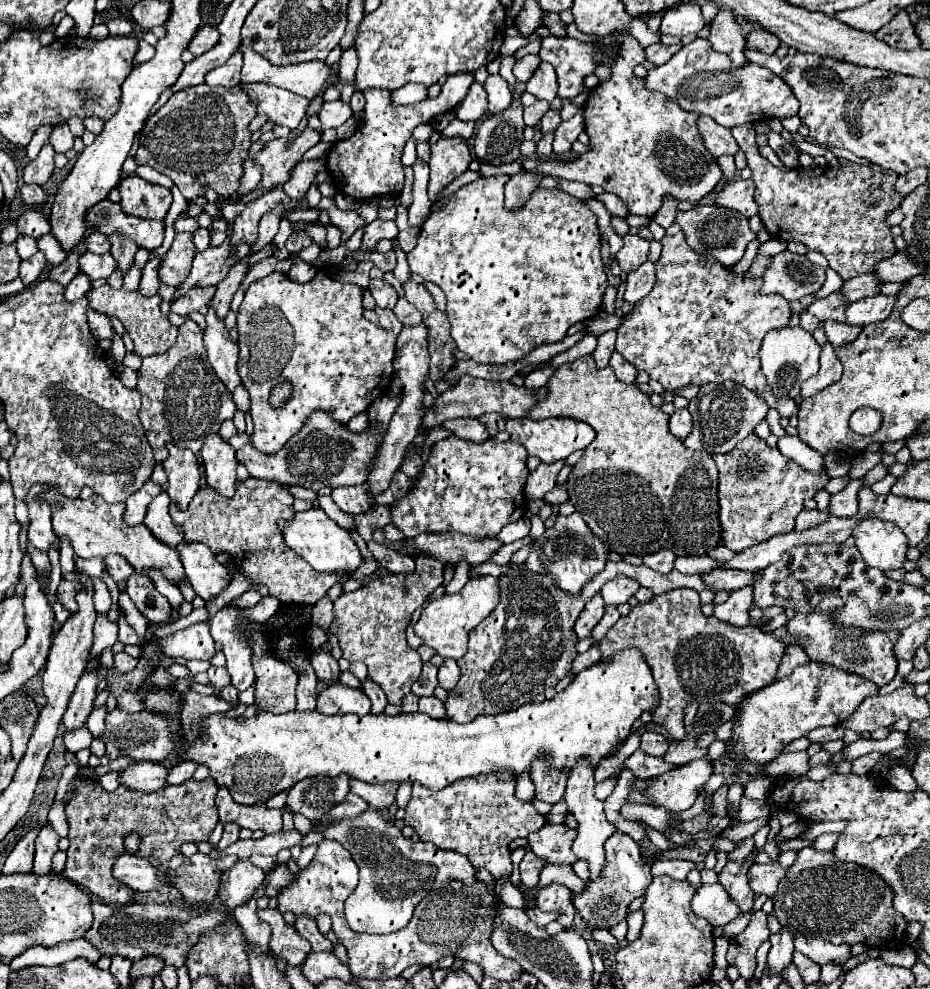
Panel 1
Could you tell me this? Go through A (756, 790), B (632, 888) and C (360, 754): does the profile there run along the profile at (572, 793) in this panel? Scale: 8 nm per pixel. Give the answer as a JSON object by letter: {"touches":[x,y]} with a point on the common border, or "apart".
{"A":"apart","B":{"touches":[604,857]},"C":{"touches":[587,760]}}

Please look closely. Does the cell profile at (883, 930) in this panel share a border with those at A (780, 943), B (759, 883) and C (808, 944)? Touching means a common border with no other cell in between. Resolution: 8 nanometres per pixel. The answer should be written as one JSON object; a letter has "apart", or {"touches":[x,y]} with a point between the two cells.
{"A":{"touches":[789,931]},"B":{"touches":[780,881]},"C":{"touches":[823,939]}}

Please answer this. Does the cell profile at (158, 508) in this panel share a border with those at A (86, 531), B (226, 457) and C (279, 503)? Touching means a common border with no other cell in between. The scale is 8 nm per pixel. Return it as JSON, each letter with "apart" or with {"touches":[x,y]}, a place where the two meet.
{"A":{"touches":[156,537]},"B":"apart","C":{"touches":[175,521]}}

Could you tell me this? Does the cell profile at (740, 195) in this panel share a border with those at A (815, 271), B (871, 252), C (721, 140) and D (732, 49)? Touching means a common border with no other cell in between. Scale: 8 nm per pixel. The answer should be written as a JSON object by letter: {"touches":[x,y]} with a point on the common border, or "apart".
{"A":"apart","B":{"touches":[753,196]},"C":"apart","D":"apart"}

